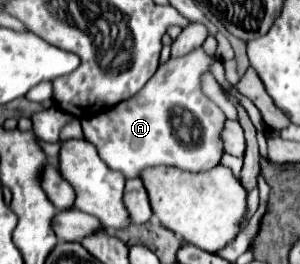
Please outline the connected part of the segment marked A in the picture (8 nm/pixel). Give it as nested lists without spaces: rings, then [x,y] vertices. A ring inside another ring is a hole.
[[[196,47],[192,53],[160,65],[156,75],[132,99],[122,101],[106,113],[82,119],[86,141],[98,149],[100,159],[110,169],[120,171],[126,179],[140,177],[146,167],[158,165],[190,173],[204,173],[210,167],[220,165],[224,155],[224,141],[220,135],[224,131],[226,115],[202,93],[202,75],[210,71],[214,61],[216,57],[208,55],[204,47]],[[176,109],[180,113],[174,113]],[[174,115],[192,115],[194,127],[176,129],[172,123]]]

